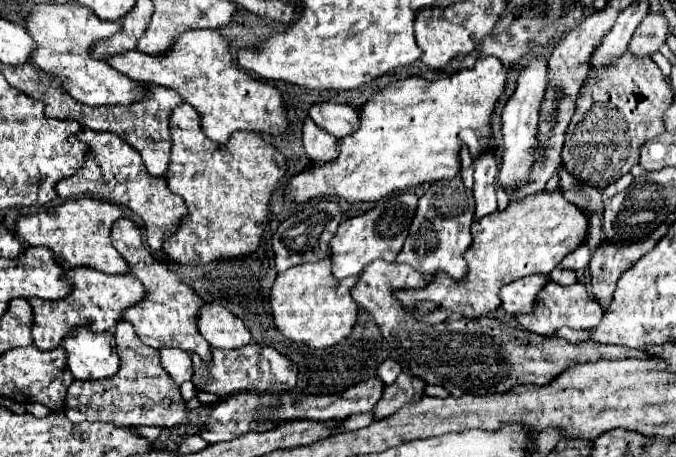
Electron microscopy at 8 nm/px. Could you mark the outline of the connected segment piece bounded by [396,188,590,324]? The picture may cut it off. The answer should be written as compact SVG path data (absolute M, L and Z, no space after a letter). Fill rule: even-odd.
M558 188L554 192L540 192L540 194L534 194L534 196L528 196L528 198L522 198L522 200L512 200L502 212L496 210L480 220L476 220L472 224L472 246L470 250L464 254L466 262L468 262L468 276L462 280L462 282L456 282L452 278L448 278L444 272L438 272L434 276L434 280L426 286L426 288L420 288L420 290L406 290L406 292L398 292L398 300L400 304L412 312L416 308L418 302L422 300L428 300L428 302L434 302L438 304L440 308L434 310L432 314L424 316L422 322L432 322L432 324L438 324L442 320L446 320L450 314L462 314L464 318L480 318L480 316L486 316L488 312L496 310L500 306L500 298L498 298L498 292L502 286L506 286L508 282L514 282L514 280L520 280L524 276L530 276L530 274L544 274L544 276L550 276L550 272L562 262L562 258L570 252L574 252L578 246L584 244L584 238L588 234L588 226L590 226L590 214L578 206L574 206L572 202L568 202L564 198L564 192Z

